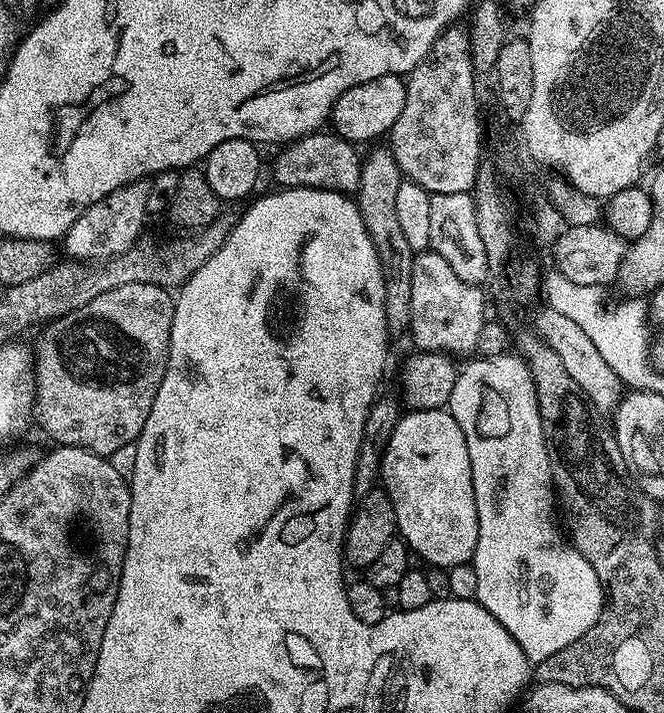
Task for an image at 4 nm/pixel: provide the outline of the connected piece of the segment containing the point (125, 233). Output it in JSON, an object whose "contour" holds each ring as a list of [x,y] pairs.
{"contour":[[[147,179],[135,180],[125,188],[114,190],[104,200],[94,202],[94,206],[85,210],[63,236],[62,245],[64,244],[64,252],[68,255],[65,257],[76,262],[103,262],[128,252],[141,239],[139,236],[144,228],[144,220],[149,219],[146,210],[148,186]]]}

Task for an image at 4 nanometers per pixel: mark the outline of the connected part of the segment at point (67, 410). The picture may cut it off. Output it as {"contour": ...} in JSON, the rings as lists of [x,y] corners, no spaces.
{"contour":[[[134,282],[106,290],[102,294],[98,294],[98,298],[94,298],[84,308],[47,321],[39,329],[40,337],[37,338],[36,344],[34,343],[34,367],[36,369],[34,420],[37,425],[40,423],[41,430],[50,439],[56,440],[52,442],[66,448],[85,448],[105,458],[128,443],[136,443],[136,439],[140,437],[142,426],[146,426],[146,418],[150,418],[150,406],[154,406],[154,394],[158,394],[158,386],[162,386],[162,374],[166,374],[168,351],[170,350],[170,326],[174,322],[175,309],[174,296],[169,289],[159,288],[156,284]]]}

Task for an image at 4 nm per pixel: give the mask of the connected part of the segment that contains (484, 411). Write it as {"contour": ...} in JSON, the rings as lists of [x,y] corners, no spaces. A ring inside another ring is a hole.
{"contour":[[[509,350],[503,352],[501,356],[480,356],[467,361],[468,365],[463,365],[462,370],[457,371],[454,390],[450,394],[446,405],[447,411],[451,412],[454,422],[462,426],[462,434],[466,438],[466,450],[470,450],[470,470],[472,471],[472,485],[474,486],[474,506],[478,510],[478,546],[472,555],[471,566],[474,574],[478,574],[478,594],[476,599],[478,603],[502,626],[506,626],[508,633],[522,646],[526,658],[533,665],[541,664],[546,658],[558,654],[558,650],[566,650],[570,642],[578,642],[594,622],[602,614],[606,607],[606,597],[604,595],[604,583],[594,574],[594,566],[586,562],[586,558],[577,548],[573,548],[566,539],[565,533],[556,529],[556,520],[552,517],[552,508],[554,512],[554,485],[552,483],[552,467],[548,461],[548,447],[544,441],[544,431],[542,430],[542,418],[538,410],[538,398],[536,397],[536,383],[532,377],[532,367],[526,363],[524,357],[515,351]]]}

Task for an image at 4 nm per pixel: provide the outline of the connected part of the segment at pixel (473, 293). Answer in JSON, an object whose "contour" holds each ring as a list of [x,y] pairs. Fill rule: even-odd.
{"contour":[[[431,250],[415,253],[414,271],[410,273],[410,333],[415,347],[422,352],[447,352],[453,358],[475,353],[486,319],[484,290],[479,284],[462,282],[442,254]]]}

